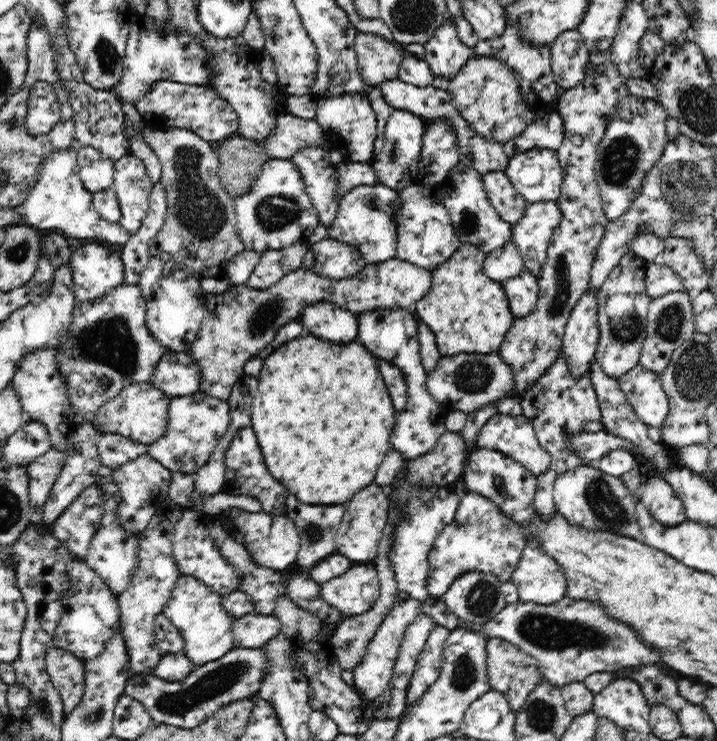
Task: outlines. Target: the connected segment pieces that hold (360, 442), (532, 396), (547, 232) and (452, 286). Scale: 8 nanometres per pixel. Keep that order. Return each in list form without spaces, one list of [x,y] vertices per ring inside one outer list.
[[[310,334],[286,341],[264,359],[264,366],[257,376],[257,393],[251,404],[251,427],[257,436],[270,474],[284,484],[289,493],[292,493],[304,504],[345,505],[356,492],[360,492],[373,483],[373,478],[384,462],[386,453],[392,448],[390,439],[396,415],[397,410],[394,408],[392,397],[389,395],[386,383],[383,381],[380,369],[378,369],[378,358],[374,354],[368,349],[364,349],[358,339],[347,343],[337,343],[322,340],[320,337]]]
[[[563,352],[552,361],[537,383],[534,383],[523,395],[523,400],[525,403],[521,406],[521,415],[532,422],[539,443],[551,456],[550,469],[537,476],[537,489],[532,506],[536,510],[535,514],[539,514],[543,520],[550,520],[555,512],[553,484],[556,482],[556,478],[562,472],[585,465],[580,455],[566,447],[566,440],[568,440],[568,436],[582,432],[586,422],[601,420],[600,405],[590,377],[588,375],[580,378],[572,376]]]
[[[557,201],[530,203],[524,217],[512,226],[512,241],[523,256],[525,270],[536,277],[547,260],[548,246],[561,219]]]
[[[463,243],[449,260],[432,270],[431,289],[412,308],[416,317],[432,330],[442,357],[462,352],[497,352],[515,322],[503,283],[484,274],[486,255],[478,247]]]

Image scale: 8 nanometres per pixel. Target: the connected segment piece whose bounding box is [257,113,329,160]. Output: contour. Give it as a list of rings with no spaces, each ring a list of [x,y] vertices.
[[[281,113],[272,134],[257,143],[271,158],[288,160],[304,146],[329,148],[322,132],[322,127],[315,118],[308,120]]]

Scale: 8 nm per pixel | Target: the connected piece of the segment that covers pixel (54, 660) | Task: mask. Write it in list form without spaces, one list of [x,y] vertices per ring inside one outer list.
[[[56,646],[45,657],[45,661],[47,674],[61,695],[64,717],[68,717],[83,700],[84,661]]]

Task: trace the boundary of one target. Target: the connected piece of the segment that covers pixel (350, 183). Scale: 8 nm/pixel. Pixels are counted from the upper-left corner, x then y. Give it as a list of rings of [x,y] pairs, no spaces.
[[[344,159],[337,164],[337,178],[339,200],[356,187],[379,184],[379,179],[370,162],[352,162]]]

